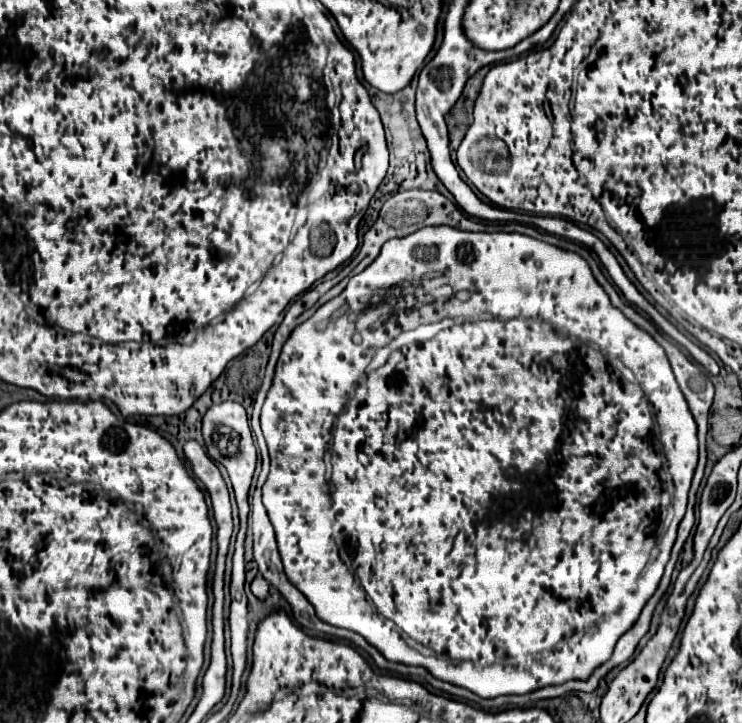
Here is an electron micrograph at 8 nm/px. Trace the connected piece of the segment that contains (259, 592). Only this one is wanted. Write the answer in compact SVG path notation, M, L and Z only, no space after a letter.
M257 574L251 582L251 592L257 596L257 598L265 598L267 596L267 588L269 588L269 582L265 578L261 578L261 574Z

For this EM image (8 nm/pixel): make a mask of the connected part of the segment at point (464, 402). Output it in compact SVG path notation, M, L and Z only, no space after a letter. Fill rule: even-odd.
M433 226L433 228L421 228L421 230L417 230L417 232L413 232L413 234L409 234L409 236L405 236L405 238L393 238L393 240L389 240L389 242L385 242L385 246L383 246L383 248L381 248L381 254L379 254L379 256L377 256L377 262L373 262L373 266L367 266L367 268L365 268L365 270L363 270L363 272L361 272L361 274L357 274L357 276L353 276L353 278L351 278L351 280L349 280L349 284L347 284L347 288L345 288L345 290L343 290L343 292L341 292L341 294L339 294L339 296L335 296L335 298L333 298L333 300L329 300L329 302L327 302L327 304L323 304L323 306L321 306L321 308L319 308L319 310L317 310L317 312L315 312L315 314L313 314L313 316L311 316L311 318L309 318L309 320L305 320L305 322L303 322L303 324L299 324L299 326L297 326L297 328L295 328L295 330L293 330L293 332L291 332L291 336L289 336L289 338L287 338L287 342L285 342L285 346L283 346L283 350L281 350L281 356L279 356L279 362L277 362L277 368L275 368L275 376L273 376L273 384L271 384L271 388L269 388L269 392L267 392L267 398L265 398L265 404L263 404L263 410L261 410L261 428L263 428L263 434L265 434L265 440L267 440L267 448L269 448L269 458L271 458L271 470L269 470L269 476L267 476L267 482L265 482L265 484L263 484L263 504L265 504L265 508L267 508L267 512L269 512L269 520L271 520L271 522L273 522L273 524L275 524L275 534L277 534L277 546L279 546L279 554L281 554L281 560L283 560L283 566L285 566L285 574L287 574L287 578L289 578L289 580L291 580L291 582L293 582L293 584L295 584L295 586L297 586L297 588L299 588L299 590L301 590L301 592L303 592L303 594L305 594L305 596L307 596L307 600L309 600L309 602L311 602L311 604L313 604L313 606L315 606L315 610L317 610L317 616L319 616L319 618L321 618L321 620L323 620L323 622L329 622L329 624L333 624L333 626L341 626L341 628L349 628L349 630L353 630L353 632L357 632L357 634L361 634L361 636L363 636L363 638L365 638L365 640L367 640L367 642L369 642L369 644L373 644L373 646L377 646L377 650L381 650L381 654L385 654L385 658L389 658L389 660L391 660L391 662L401 662L401 664L413 664L413 666L425 666L425 668L427 668L427 670L429 670L429 672L433 672L433 674L435 674L435 676L437 676L437 678L441 678L441 680L445 680L445 682L451 682L451 684L455 684L455 686L461 686L461 688L469 688L469 690L473 690L473 692L475 692L475 694L477 694L477 696L481 696L481 698L495 698L495 696L503 696L503 694L527 694L527 692L533 692L533 690L537 690L537 688L545 688L545 686L553 686L553 684L563 684L563 682L567 682L567 680L587 680L587 676L591 676L591 672L593 672L593 670L595 670L595 668L597 668L597 666L599 666L599 664L601 664L601 662L607 662L607 660L609 660L609 658L611 658L611 654L613 654L613 646L615 646L615 642L617 642L617 638L621 638L621 634L625 634L625 630L629 630L629 626L633 626L633 622L635 622L635 620L637 620L637 618L639 618L639 614L641 614L641 608L643 608L643 606L645 606L645 602L647 602L647 600L649 600L649 598L651 598L651 594L653 594L653 592L655 592L655 588L657 588L657 584L659 584L659 578L661 578L661 574L663 574L663 568L665 568L665 564L667 564L667 560L669 560L669 558L670 558L670 554L671 554L671 550L672 550L672 547L673 547L673 544L674 544L674 542L675 542L675 540L676 540L676 537L677 537L677 531L678 531L678 526L679 526L679 522L681 522L681 518L683 518L683 514L685 514L685 506L687 506L687 492L689 492L689 486L691 486L691 478L693 478L693 470L695 470L695 466L697 466L697 456L699 456L699 454L697 454L697 424L695 424L695 420L693 420L693 416L691 416L691 412L689 412L689 406L687 406L687 402L685 402L685 398L683 398L683 394L681 394L681 390L679 390L679 388L677 388L677 382L675 382L675 376L673 376L673 372L671 372L671 366L669 366L669 360L667 360L667 356L665 356L665 352L663 352L663 348L661 348L661 346L659 346L659 344L657 344L657 342L655 342L655 340L653 340L653 338L651 338L651 336L649 336L649 334L647 334L647 332L645 332L645 330L641 330L641 328L637 328L637 326L635 326L635 324L633 324L633 322L631 322L631 320L627 320L627 318L625 318L625 316L623 316L623 314L621 314L621 312L619 312L619 310L617 310L617 308L615 308L615 306L613 306L613 304L611 304L611 302L609 302L609 296L607 296L607 292L605 292L605 290L603 290L603 288L601 288L601 284L599 284L599 282L597 282L597 280L595 280L595 278L593 278L593 274L591 274L591 268L589 268L589 264L587 264L587 262L585 262L585 260L583 260L583 258L581 258L581 256L579 256L579 254L575 254L575 252L567 252L567 250L561 250L561 248L557 248L557 246L551 246L551 244L547 244L547 242L541 242L541 240L535 240L535 238L531 238L531 236L525 236L525 234L517 234L517 232L513 232L513 233L511 233L511 232L463 232L463 230L457 230L457 228L451 228L451 226ZM405 282L421 282L421 286L425 286L425 288L427 288L427 290L437 290L437 288L441 288L441 286L451 286L451 290L453 290L453 296L452 296L452 297L451 297L451 298L450 298L450 299L449 299L449 300L448 300L448 301L446 301L446 302L445 302L445 303L444 303L444 304L443 304L443 305L442 305L442 306L441 306L441 314L439 314L439 316L437 316L437 318L441 318L441 320L437 320L437 322L433 322L433 320L431 320L431 318L433 318L433 310L425 310L425 312L419 312L419 316L421 316L421 320L423 320L423 322L429 322L429 324L419 324L419 326L417 326L417 328L409 328L409 331L407 331L407 332L404 332L404 333L401 333L401 334L400 334L400 335L399 335L399 336L398 336L398 337L397 337L397 338L395 338L395 339L394 339L394 340L393 340L393 341L392 341L392 342L391 342L391 343L390 343L390 344L389 344L389 345L387 345L387 346L386 346L386 347L384 347L384 348L381 348L381 349L379 349L379 350L378 350L378 351L377 351L377 352L376 352L376 353L375 353L375 355L374 355L374 357L373 357L373 358L372 358L372 361L371 361L371 360L369 360L369 358L371 358L371 354L373 354L373 352L371 352L371 346L365 346L365 344L357 344L357 342L355 342L355 340L353 340L353 338L355 338L355 332L357 332L357 330L355 330L355 316L353 316L353 304L357 304L357 302L361 302L361 300L367 300L367 298L373 298L373 296L377 296L377 294L385 294L385 292L393 292L393 290L397 290L397 286L405 286ZM459 292L467 292L467 294L469 294L469 300L465 300L465 301L461 301L461 300L459 300L459 299L457 299L457 298L456 298L456 297L455 297L455 296L457 296L457 294L459 294ZM481 314L490 314L490 315L491 315L491 316L493 316L493 318L491 318L491 320L479 320L479 322L466 322L466 321L471 321L471 320L474 320L474 319L476 319L476 318L477 318L477 317L478 317L478 316L480 316L480 315L481 315ZM450 321L452 321L452 322L454 322L454 323L456 323L456 321L459 321L459 323L464 323L464 321L465 321L465 324L461 324L461 326L453 326L453 328L447 328L447 327L449 327L449 326L450 326ZM649 402L651 402L651 404L653 404L653 408L655 408L655 416L657 416L657 424L659 424L659 428L661 428L661 444L663 444L663 452L665 452L665 458L667 458L667 466L669 466L669 474L671 474L671 478L673 478L673 486L675 486L675 492L673 492L673 510L675 510L675 518L673 518L673 522L671 522L671 524L670 524L670 526L669 526L669 530L667 530L667 532L665 532L665 536L663 536L663 538L661 538L661 540L659 540L659 554L657 554L657 558L655 558L655 560L653 560L653 562L647 562L647 560L649 560L649 556L651 556L651 548L653 548L653 546L655 546L655 540L653 540L653 532L655 532L655 520L657 520L657 514L659 514L659 508L661 508L661 490L663 490L663 488L661 488L661 480L659 480L659 474L657 474L657 472L659 472L659 468L661 468L661 464L663 464L663 452L661 452L661 448L659 448L659 446L655 446L655 442L657 442L657 440L655 440L655 432L653 432L653 418L651 418L651 410L649 410ZM541 432L545 432L545 446L547 446L547 432L551 432L551 444L553 444L553 454L551 454L551 456L553 456L553 458L549 458L549 450L547 450L547 448L545 448L545 450L543 450L543 434L541 434ZM331 434L332 434L332 436L333 436L333 439L332 439L332 447L333 447L333 449L334 449L334 450L333 450L333 458L332 458L332 453L331 453L331 451L328 451L328 452L327 452L327 453L326 453L326 454L325 454L325 455L324 455L324 462L325 462L325 463L326 463L326 467L327 467L327 471L326 471L326 473L325 473L325 464L323 464L323 452L325 452L325 450L327 450L327 444L329 444L329 440L331 440ZM329 494L331 494L331 496L333 496L333 510L335 510L335 516L337 516L337 522L339 522L339 526L341 526L341 530L343 530L343 534L345 534L345 542L347 542L347 546L349 546L349 548L351 548L351 552L353 552L353 566L355 566L355 568L357 568L357 574L359 574L359 582L361 582L361 584L359 584L359 582L357 582L357 580L355 580L355 578L353 578L353 574L351 574L351 572L347 572L347 566L345 566L345 564L343 564L343 560L341 560L341 556L339 556L339 550L337 550L337 544L335 544L335 538L333 538L333 532L331 532L331 518L329 518L329 510L331 510L331 498L329 498ZM505 534L521 534L521 538L505 538ZM641 572L645 572L645 580L635 580L635 578L637 578L637 574L641 574ZM401 632L405 632L405 634L409 634L409 636L411 636L411 638L413 638L413 640L417 640L417 642L421 642L421 644L425 644L425 646L429 646L429 648L431 648L431 650L433 650L433 652L435 652L435 654L433 654L433 656L425 656L425 654L421 654L421 652L419 652L419 650L415 650L415 648L411 648L411 646L409 646L409 644L407 644L407 642L405 642L405 638L403 638L403 636L401 636Z

